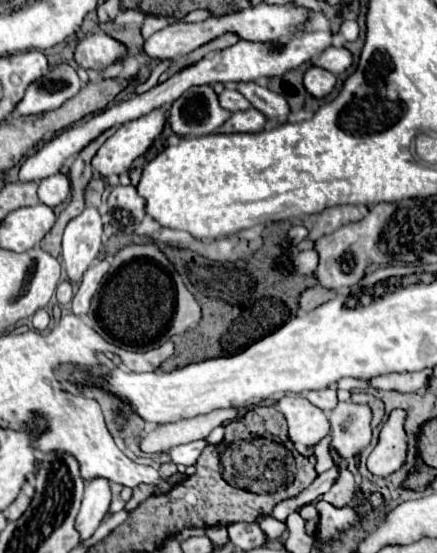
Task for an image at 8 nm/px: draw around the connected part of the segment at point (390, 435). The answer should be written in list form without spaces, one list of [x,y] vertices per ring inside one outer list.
[[[402,408],[392,410],[386,424],[380,430],[380,438],[372,454],[368,456],[368,470],[376,476],[388,476],[406,464],[408,438],[404,432],[406,412]]]

